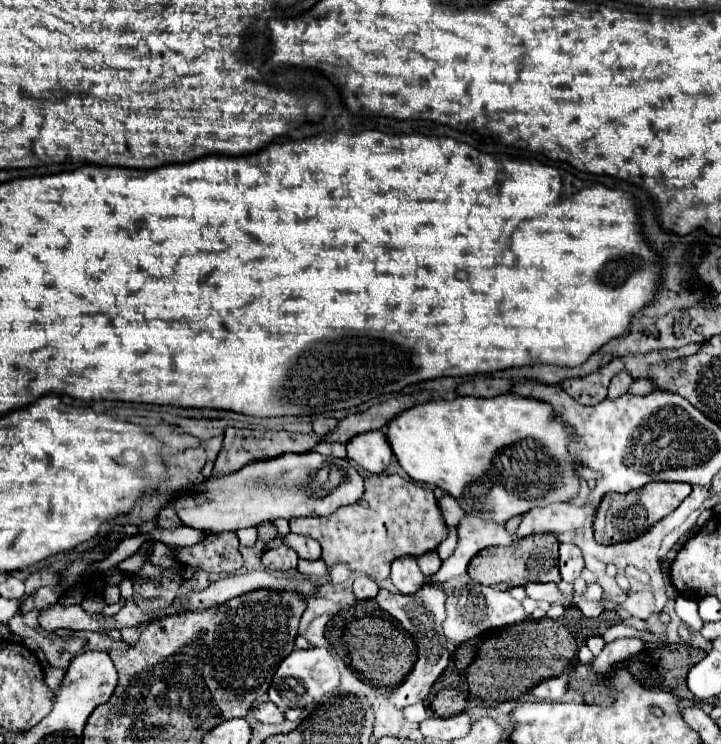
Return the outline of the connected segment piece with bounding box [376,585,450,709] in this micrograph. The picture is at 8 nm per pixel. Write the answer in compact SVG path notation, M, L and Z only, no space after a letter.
M424 585L414 597L402 597L402 595L388 593L386 589L380 589L376 595L376 601L378 601L378 605L382 605L384 611L388 611L394 619L398 619L402 623L402 627L414 637L416 647L418 647L418 659L416 659L414 669L404 679L404 683L394 687L388 695L390 703L396 709L404 709L404 707L414 705L428 697L430 687L434 685L434 681L438 679L438 675L446 669L446 665L450 661L450 653L446 649L446 637L442 631L442 619L446 617L446 611L444 611L446 595L438 585Z

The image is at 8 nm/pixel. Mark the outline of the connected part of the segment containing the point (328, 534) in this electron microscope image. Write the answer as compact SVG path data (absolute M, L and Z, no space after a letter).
M380 473L364 477L364 495L358 503L340 507L326 517L290 519L290 531L312 537L322 545L322 561L328 571L330 567L344 563L350 571L382 581L390 577L390 565L394 559L404 555L420 557L436 551L448 535L448 525L430 487L406 481L396 473Z

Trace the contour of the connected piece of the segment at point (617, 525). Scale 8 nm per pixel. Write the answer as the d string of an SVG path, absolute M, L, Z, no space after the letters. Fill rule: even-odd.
M648 483L646 487L630 493L606 493L596 509L594 537L602 545L612 545L618 541L630 541L646 533L656 521L672 513L688 495L692 487L686 483Z

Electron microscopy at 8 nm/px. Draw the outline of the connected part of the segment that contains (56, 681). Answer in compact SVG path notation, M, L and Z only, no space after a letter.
M50 667L50 669L46 669L44 673L46 673L46 685L48 685L54 693L58 693L58 691L60 691L60 683L62 683L62 679L64 679L64 669Z

